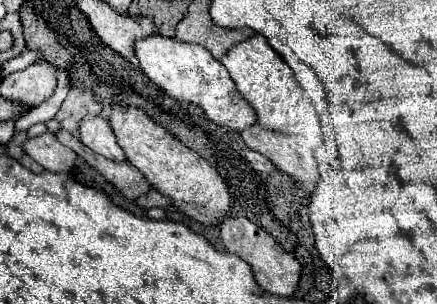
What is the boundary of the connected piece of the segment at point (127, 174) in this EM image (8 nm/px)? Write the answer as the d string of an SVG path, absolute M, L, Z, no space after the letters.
M61 129L57 133L57 139L67 145L73 147L75 153L79 157L83 157L95 171L99 171L109 183L113 183L117 187L117 191L129 199L129 201L137 201L139 197L147 195L153 187L151 183L145 179L145 175L141 171L137 171L131 163L119 163L119 161L111 161L95 151L91 151L87 145L83 145L73 133Z

